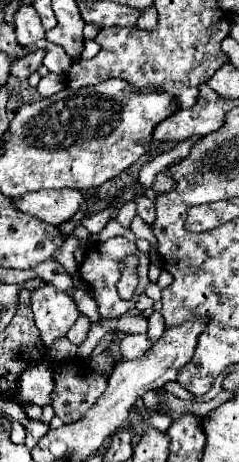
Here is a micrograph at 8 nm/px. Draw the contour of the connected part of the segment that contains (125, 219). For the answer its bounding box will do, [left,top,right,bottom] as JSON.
[117,201,137,227]

